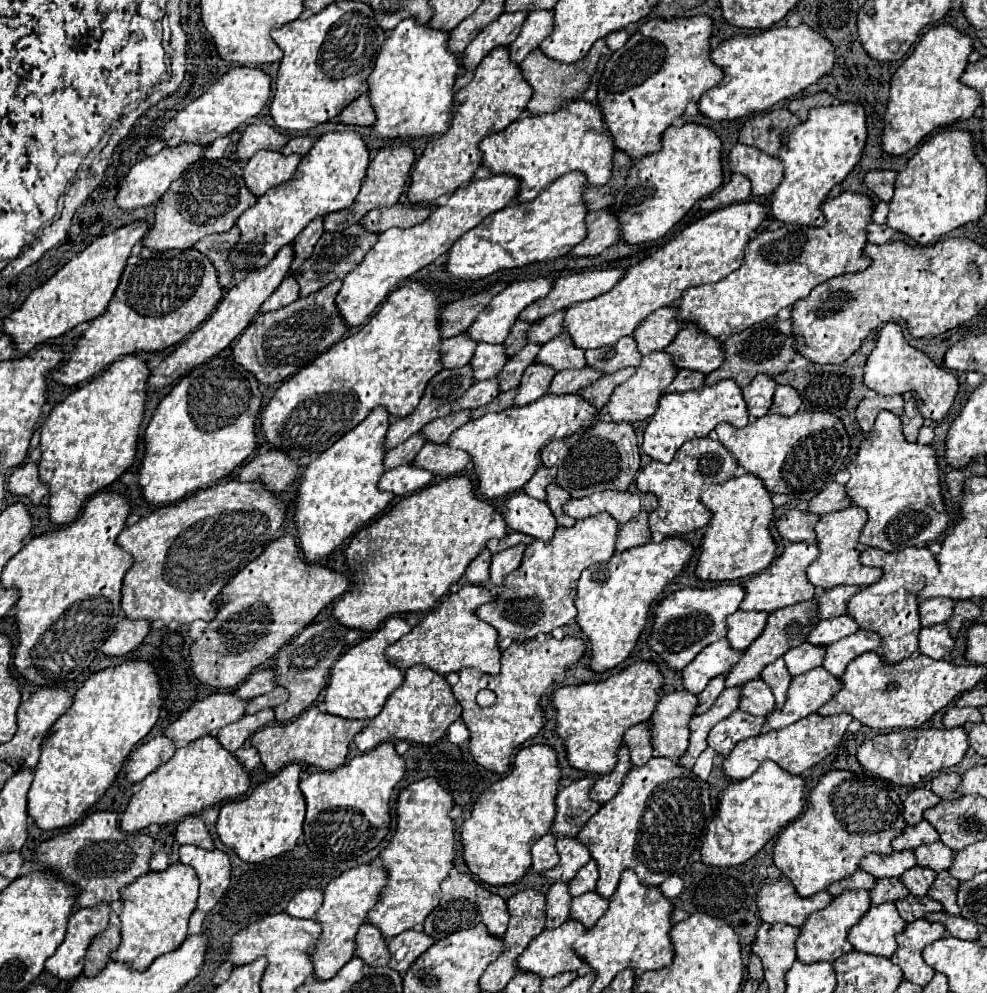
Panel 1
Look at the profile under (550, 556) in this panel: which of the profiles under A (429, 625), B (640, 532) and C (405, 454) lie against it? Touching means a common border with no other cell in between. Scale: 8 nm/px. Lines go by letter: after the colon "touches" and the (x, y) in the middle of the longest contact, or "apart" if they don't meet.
A: touches (485, 620)
B: touches (617, 537)
C: apart

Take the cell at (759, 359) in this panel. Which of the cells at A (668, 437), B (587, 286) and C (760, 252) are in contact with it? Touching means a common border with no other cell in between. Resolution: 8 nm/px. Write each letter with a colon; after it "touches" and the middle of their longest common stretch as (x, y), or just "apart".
A: touches (725, 379)
B: apart
C: touches (748, 327)

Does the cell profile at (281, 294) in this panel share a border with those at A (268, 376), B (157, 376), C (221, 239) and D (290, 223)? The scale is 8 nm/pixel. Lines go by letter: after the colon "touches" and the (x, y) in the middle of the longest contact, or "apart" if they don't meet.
A: touches (280, 307)
B: touches (274, 291)
C: apart
D: apart

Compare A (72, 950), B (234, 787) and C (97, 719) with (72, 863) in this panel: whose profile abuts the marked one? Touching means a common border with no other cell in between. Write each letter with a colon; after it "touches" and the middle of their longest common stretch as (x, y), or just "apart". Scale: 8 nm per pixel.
A: touches (95, 904)
B: touches (128, 831)
C: touches (67, 827)

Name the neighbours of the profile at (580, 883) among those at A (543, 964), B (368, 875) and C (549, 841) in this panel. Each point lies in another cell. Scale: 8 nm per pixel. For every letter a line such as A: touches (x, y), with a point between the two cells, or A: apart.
A: apart
B: apart
C: apart

